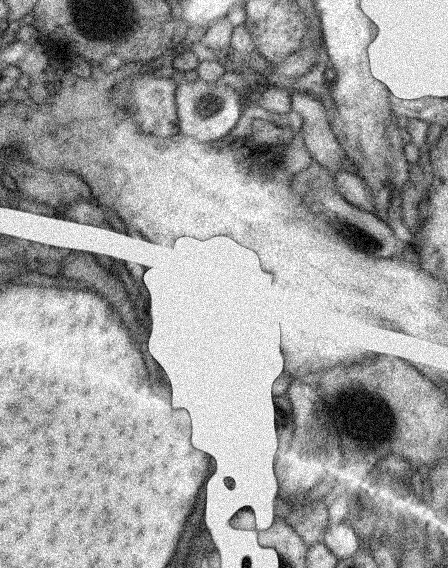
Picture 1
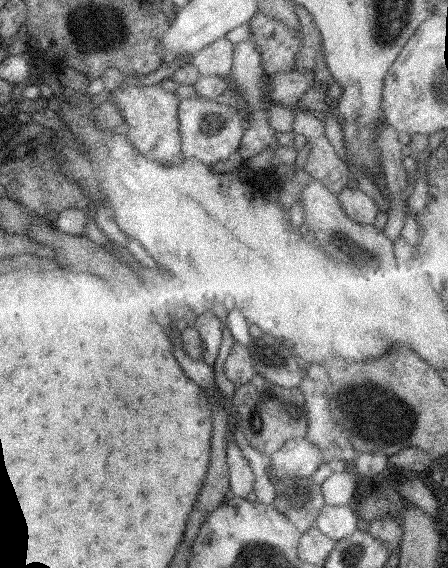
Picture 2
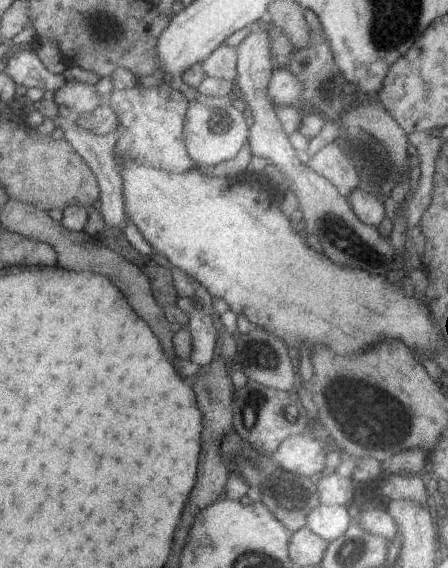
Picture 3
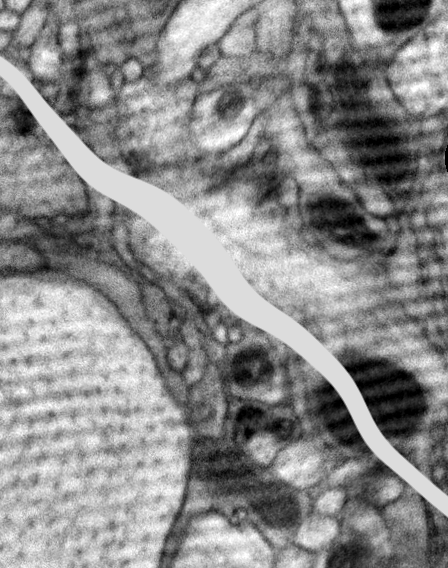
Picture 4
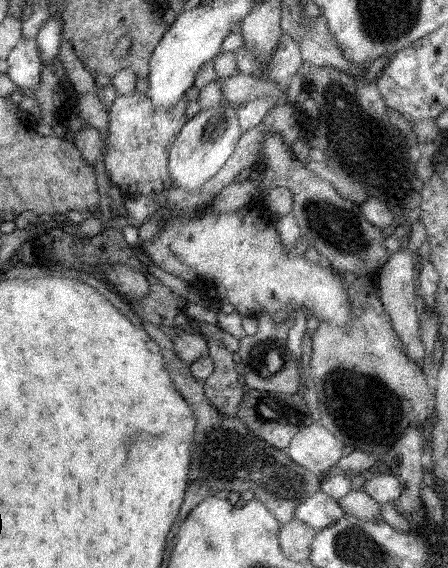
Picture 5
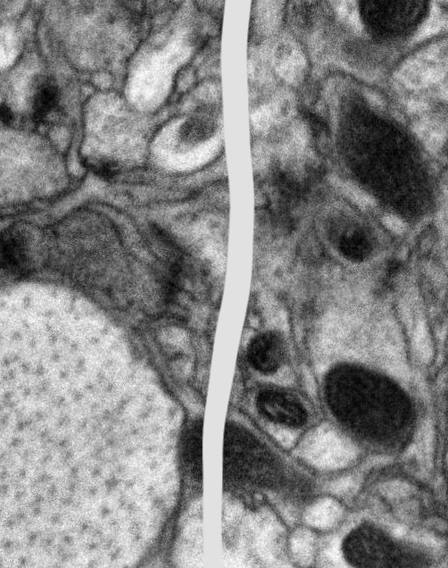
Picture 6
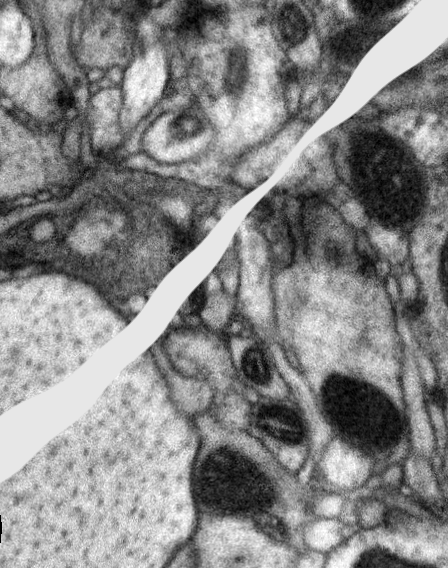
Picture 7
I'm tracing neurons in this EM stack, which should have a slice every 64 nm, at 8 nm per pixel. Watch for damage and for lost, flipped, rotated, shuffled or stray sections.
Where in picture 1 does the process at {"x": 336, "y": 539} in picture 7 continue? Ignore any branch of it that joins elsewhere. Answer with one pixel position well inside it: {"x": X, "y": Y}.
{"x": 343, "y": 542}

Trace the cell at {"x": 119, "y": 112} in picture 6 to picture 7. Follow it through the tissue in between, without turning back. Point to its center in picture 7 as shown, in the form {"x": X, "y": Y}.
{"x": 103, "y": 112}

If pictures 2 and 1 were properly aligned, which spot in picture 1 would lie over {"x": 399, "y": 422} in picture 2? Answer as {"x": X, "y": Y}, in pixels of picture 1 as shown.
{"x": 382, "y": 425}

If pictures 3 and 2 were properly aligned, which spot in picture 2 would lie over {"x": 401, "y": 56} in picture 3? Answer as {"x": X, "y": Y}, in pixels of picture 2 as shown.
{"x": 395, "y": 57}

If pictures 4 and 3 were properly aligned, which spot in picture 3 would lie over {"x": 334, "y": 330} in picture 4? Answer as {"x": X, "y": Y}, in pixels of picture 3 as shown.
{"x": 323, "y": 343}

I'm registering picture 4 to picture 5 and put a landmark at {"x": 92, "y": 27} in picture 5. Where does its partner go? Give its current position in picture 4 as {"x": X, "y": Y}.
{"x": 104, "y": 17}

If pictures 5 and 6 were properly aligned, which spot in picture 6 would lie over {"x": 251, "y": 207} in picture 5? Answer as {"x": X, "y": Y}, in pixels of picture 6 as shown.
{"x": 271, "y": 209}

